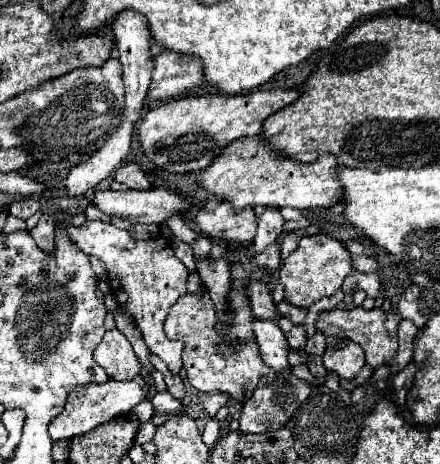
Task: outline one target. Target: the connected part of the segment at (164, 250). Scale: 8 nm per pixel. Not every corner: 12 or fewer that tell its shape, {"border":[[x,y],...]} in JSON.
{"border":[[104,221],[68,225],[106,263],[116,301],[172,373],[184,343],[164,335],[188,269],[164,237]]}

